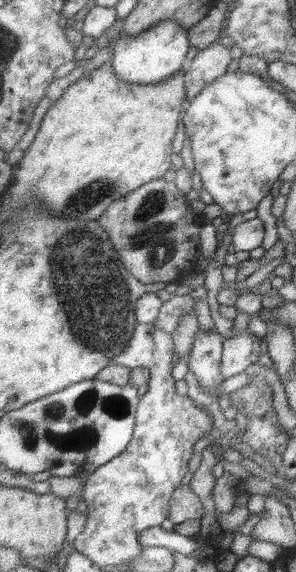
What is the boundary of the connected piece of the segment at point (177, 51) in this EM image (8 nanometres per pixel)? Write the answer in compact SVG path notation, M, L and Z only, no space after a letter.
M163 20L151 26L149 30L141 32L139 36L127 36L122 33L115 42L111 57L118 78L133 84L157 84L186 70L185 56L192 46L189 30L183 28L177 20Z

